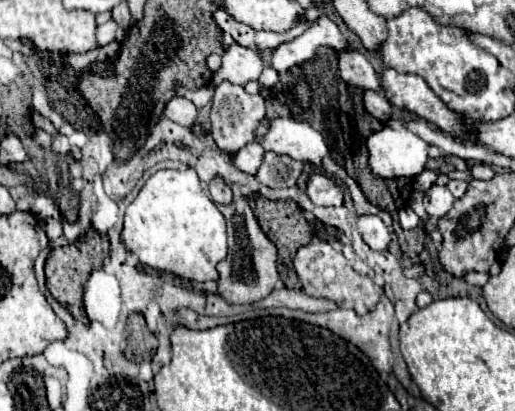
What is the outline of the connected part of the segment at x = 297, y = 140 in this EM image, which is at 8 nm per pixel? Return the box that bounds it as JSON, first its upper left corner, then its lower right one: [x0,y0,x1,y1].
[256,119,328,169]

